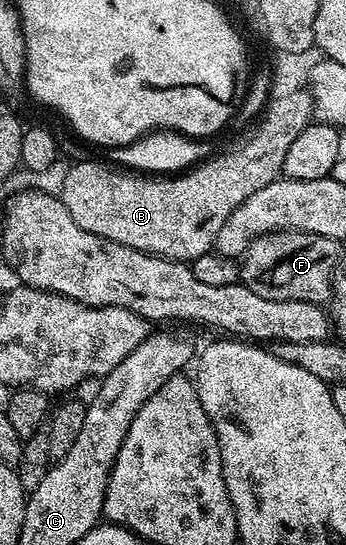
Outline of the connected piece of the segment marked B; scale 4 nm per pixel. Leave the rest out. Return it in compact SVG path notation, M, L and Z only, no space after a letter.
M286 88L283 89L283 94L277 94L266 103L260 121L253 127L254 135L239 150L211 156L177 176L143 176L141 173L127 172L110 164L105 166L102 162L73 163L68 176L64 176L60 191L64 208L68 208L68 216L72 216L72 220L76 220L76 224L80 224L84 232L104 236L104 240L136 248L158 258L170 258L174 262L189 264L196 256L211 253L216 232L220 232L224 220L228 220L228 216L232 216L236 207L244 204L244 200L248 200L252 192L264 188L264 184L272 184L274 179L283 173L290 157L292 142L314 118L314 97L310 95L309 89L292 91Z

